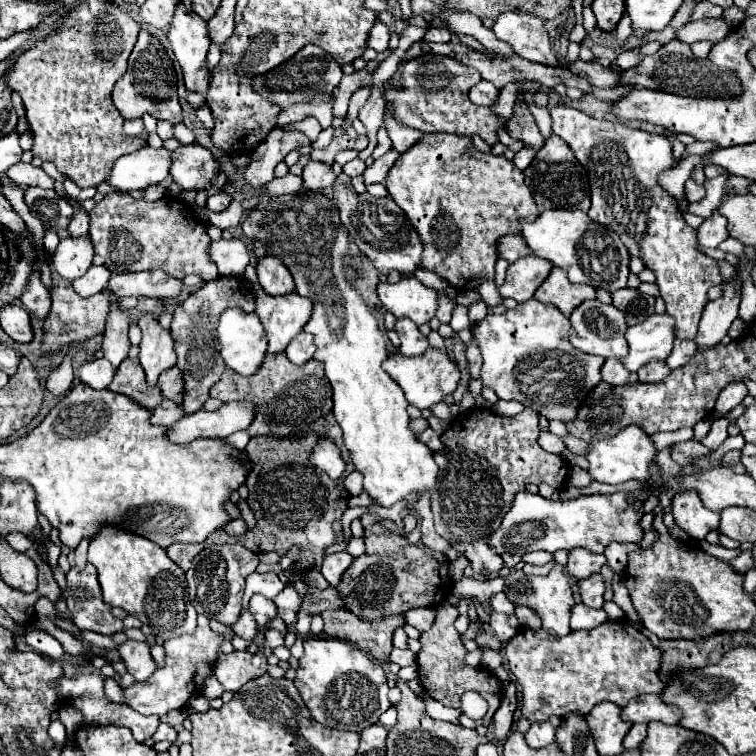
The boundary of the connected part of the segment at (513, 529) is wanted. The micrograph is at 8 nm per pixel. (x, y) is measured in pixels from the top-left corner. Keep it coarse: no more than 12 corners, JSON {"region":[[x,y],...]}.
{"region":[[522,490],[490,548],[640,542],[642,502],[626,492],[548,500]]}

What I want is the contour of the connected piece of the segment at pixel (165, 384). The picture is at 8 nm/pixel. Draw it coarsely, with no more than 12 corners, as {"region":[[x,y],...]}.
{"region":[[178,366],[160,374],[164,398],[182,404],[184,386]]}

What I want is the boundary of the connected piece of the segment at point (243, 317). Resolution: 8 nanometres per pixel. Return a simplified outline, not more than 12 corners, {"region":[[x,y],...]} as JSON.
{"region":[[228,308],[216,334],[226,368],[244,376],[266,356],[256,314]]}

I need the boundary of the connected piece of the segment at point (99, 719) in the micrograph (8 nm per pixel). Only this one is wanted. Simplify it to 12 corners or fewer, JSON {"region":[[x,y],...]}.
{"region":[[98,674],[64,676],[52,682],[58,700],[78,708],[86,724],[126,726],[138,742],[158,728],[106,698]]}

